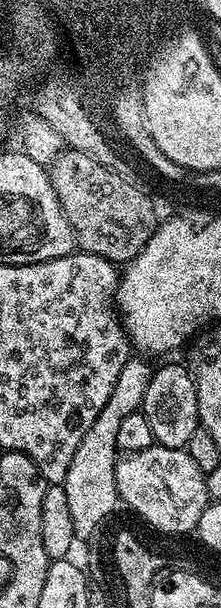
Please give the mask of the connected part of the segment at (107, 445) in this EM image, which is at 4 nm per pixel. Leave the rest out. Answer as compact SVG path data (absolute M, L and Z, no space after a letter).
M140 356L129 357L128 362L118 372L118 380L114 384L114 392L110 392L110 400L98 412L98 420L90 424L90 432L82 436L82 444L78 444L78 452L74 452L74 460L70 460L70 472L66 472L63 482L66 492L66 505L70 507L70 520L74 524L77 539L88 538L108 517L112 509L118 506L116 492L116 463L118 451L118 428L126 416L137 413L143 407L146 396L146 384L152 379L153 363Z

